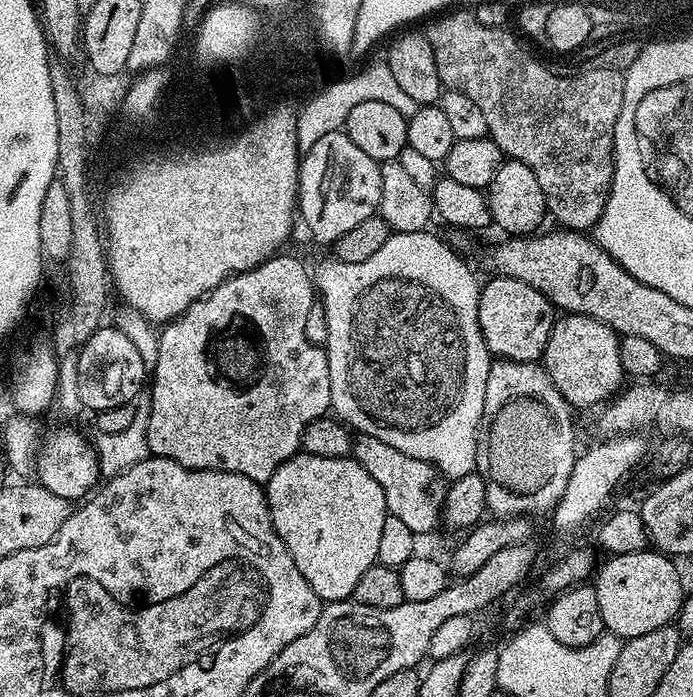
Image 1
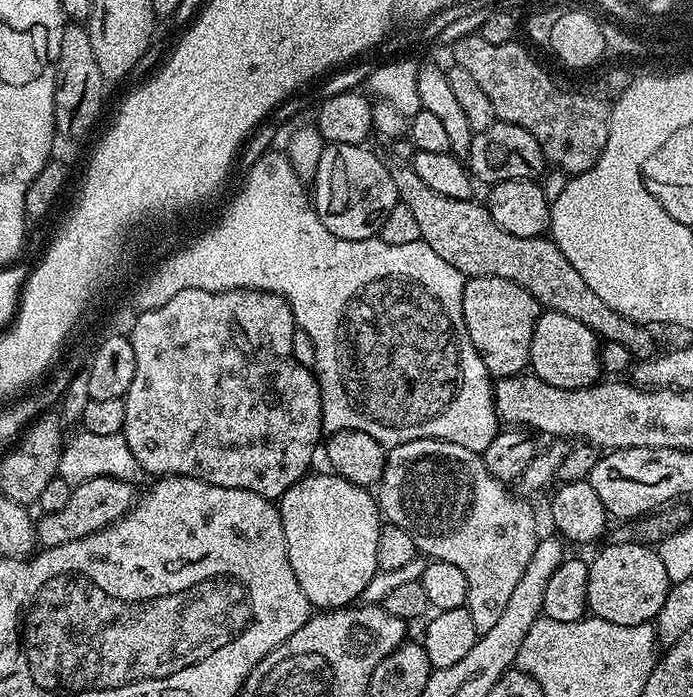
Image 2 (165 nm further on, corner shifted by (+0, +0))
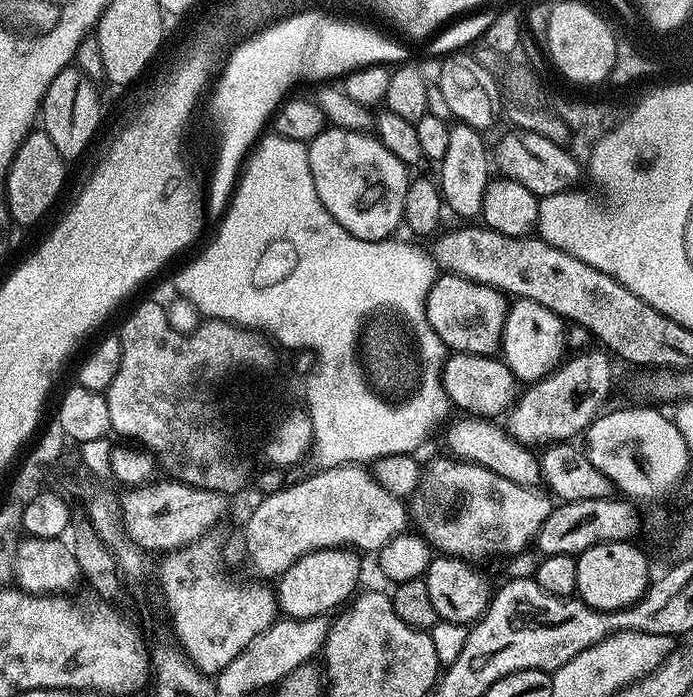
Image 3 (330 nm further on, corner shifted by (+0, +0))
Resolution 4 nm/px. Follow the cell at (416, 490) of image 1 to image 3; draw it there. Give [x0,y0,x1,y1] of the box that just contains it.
[410,459,553,562]

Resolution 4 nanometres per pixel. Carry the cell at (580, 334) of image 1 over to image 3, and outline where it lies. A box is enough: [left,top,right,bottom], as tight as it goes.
[500,299,566,382]

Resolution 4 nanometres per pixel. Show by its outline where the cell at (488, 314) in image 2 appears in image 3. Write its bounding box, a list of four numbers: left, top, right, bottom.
[428,274,509,356]

